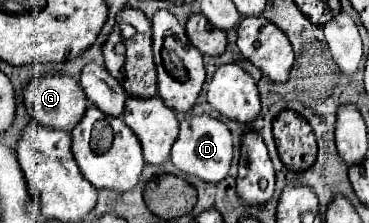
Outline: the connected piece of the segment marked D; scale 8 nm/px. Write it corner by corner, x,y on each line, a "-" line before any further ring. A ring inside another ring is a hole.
206,112
186,114
180,122
180,134
172,146
172,162
178,170
198,176
204,182
220,182
228,174
232,162
232,134
228,126

